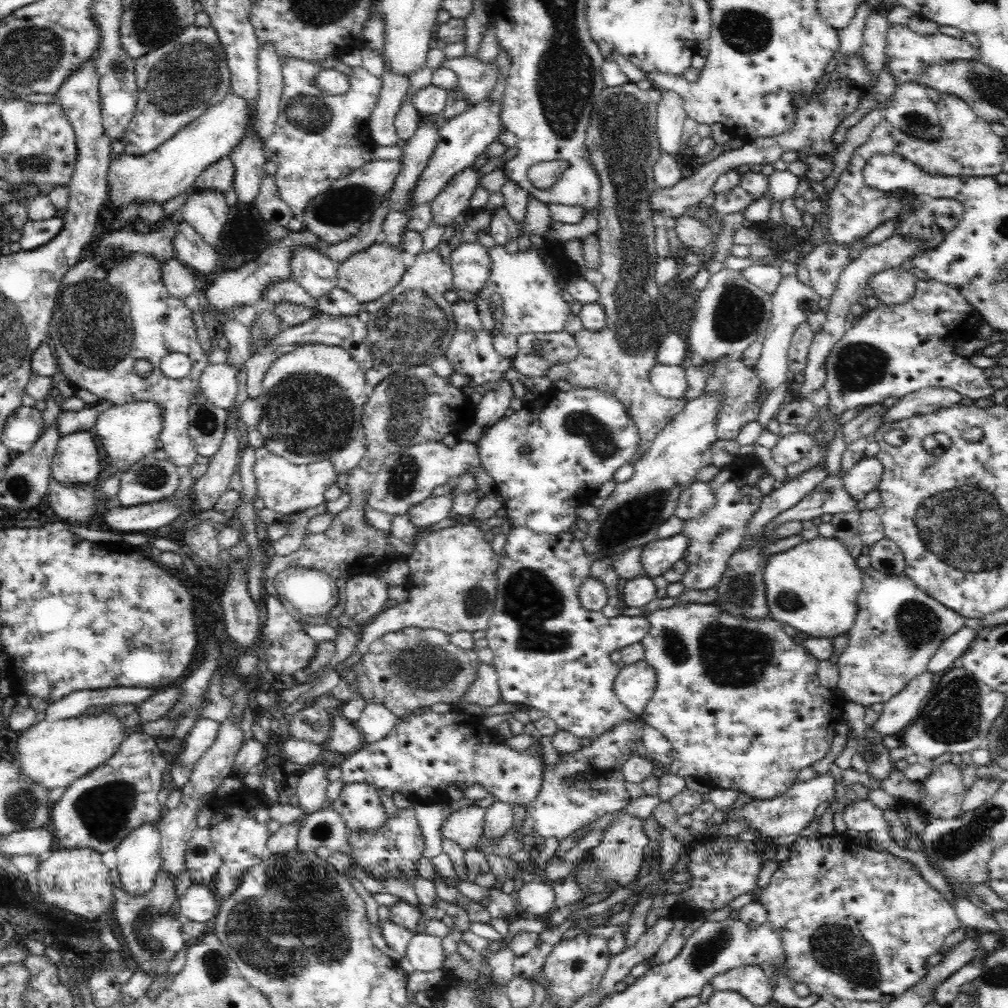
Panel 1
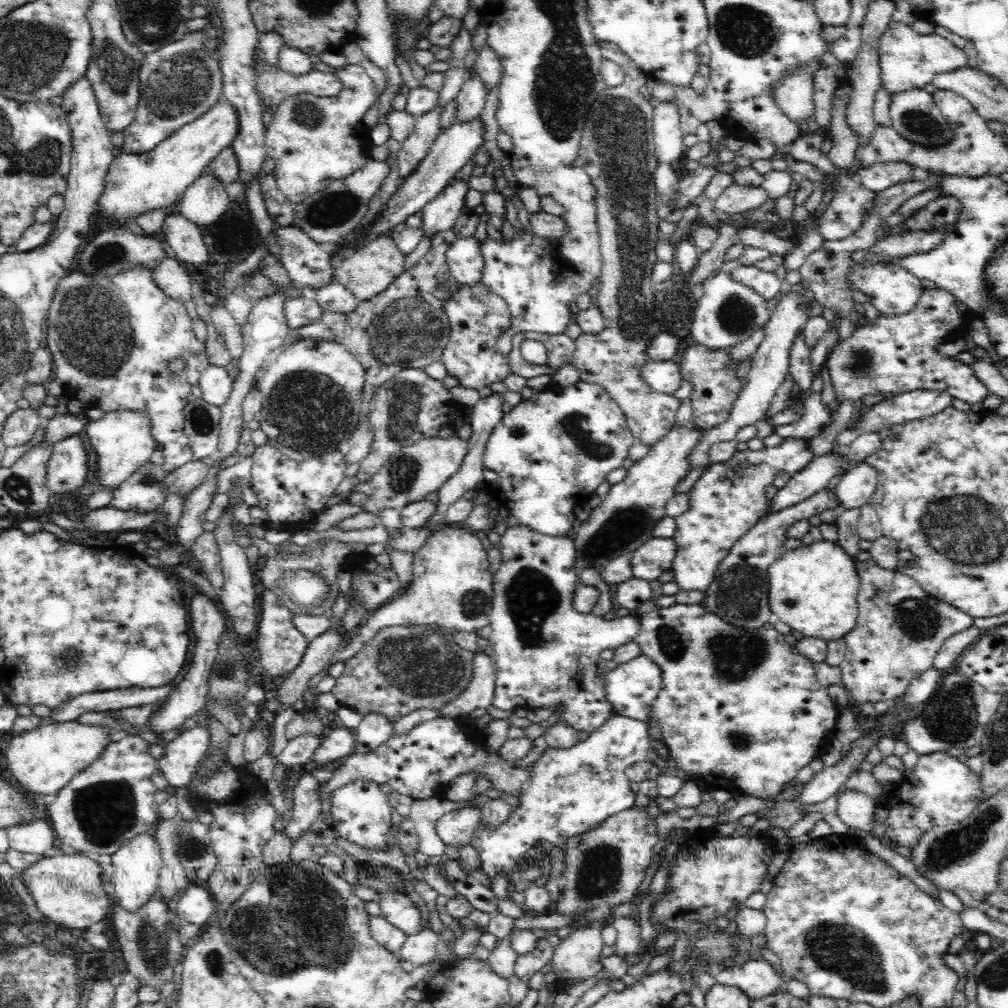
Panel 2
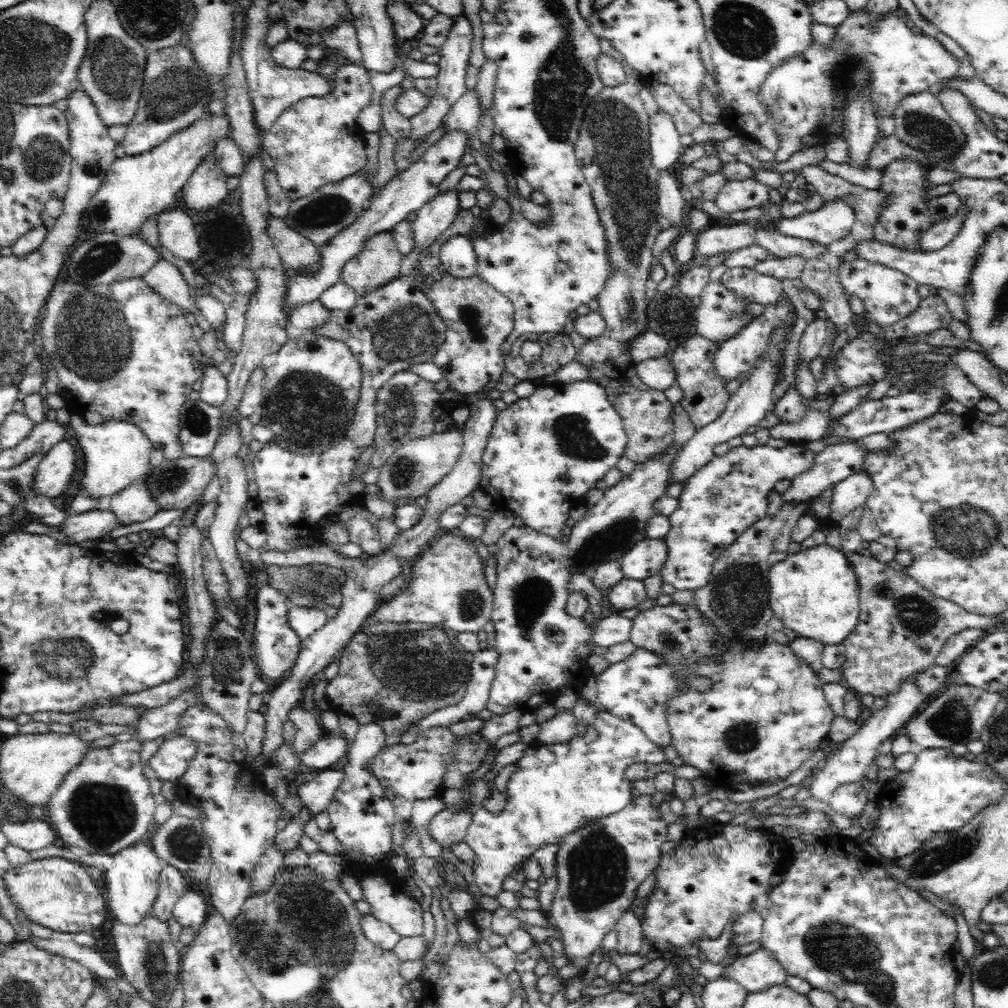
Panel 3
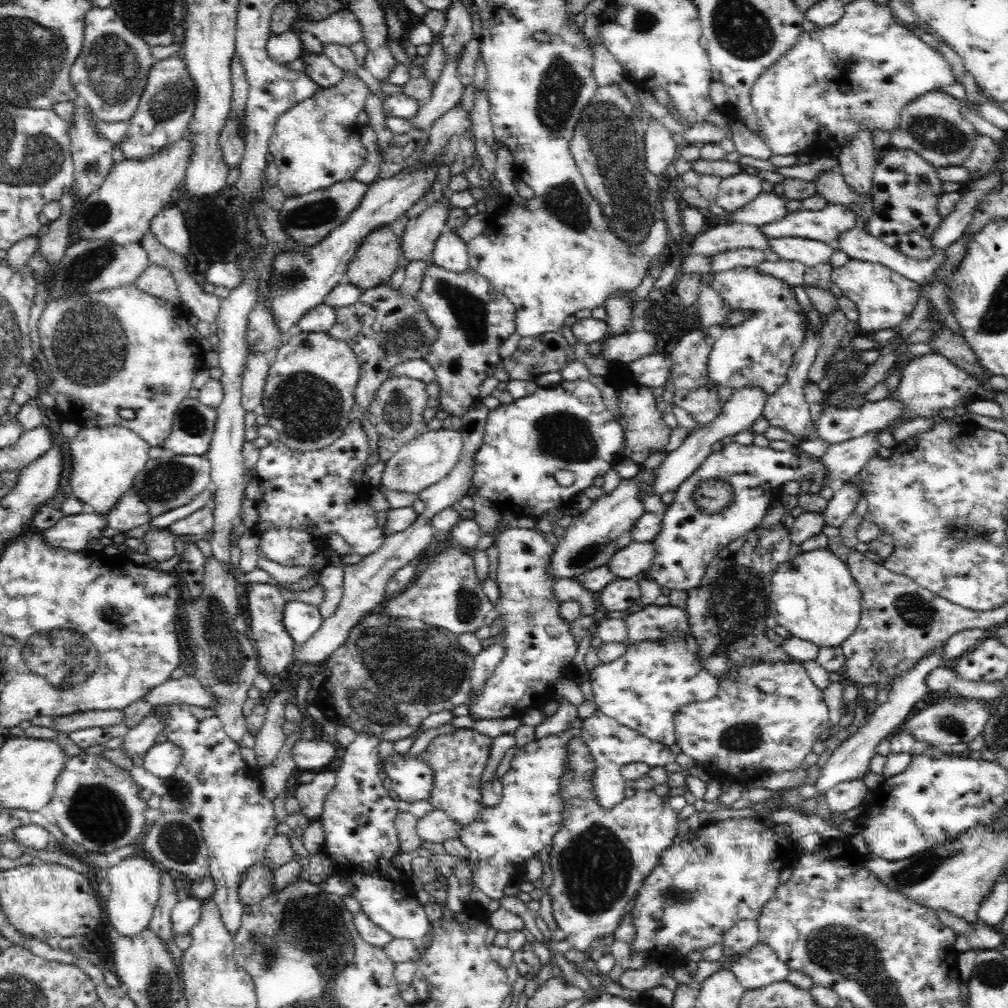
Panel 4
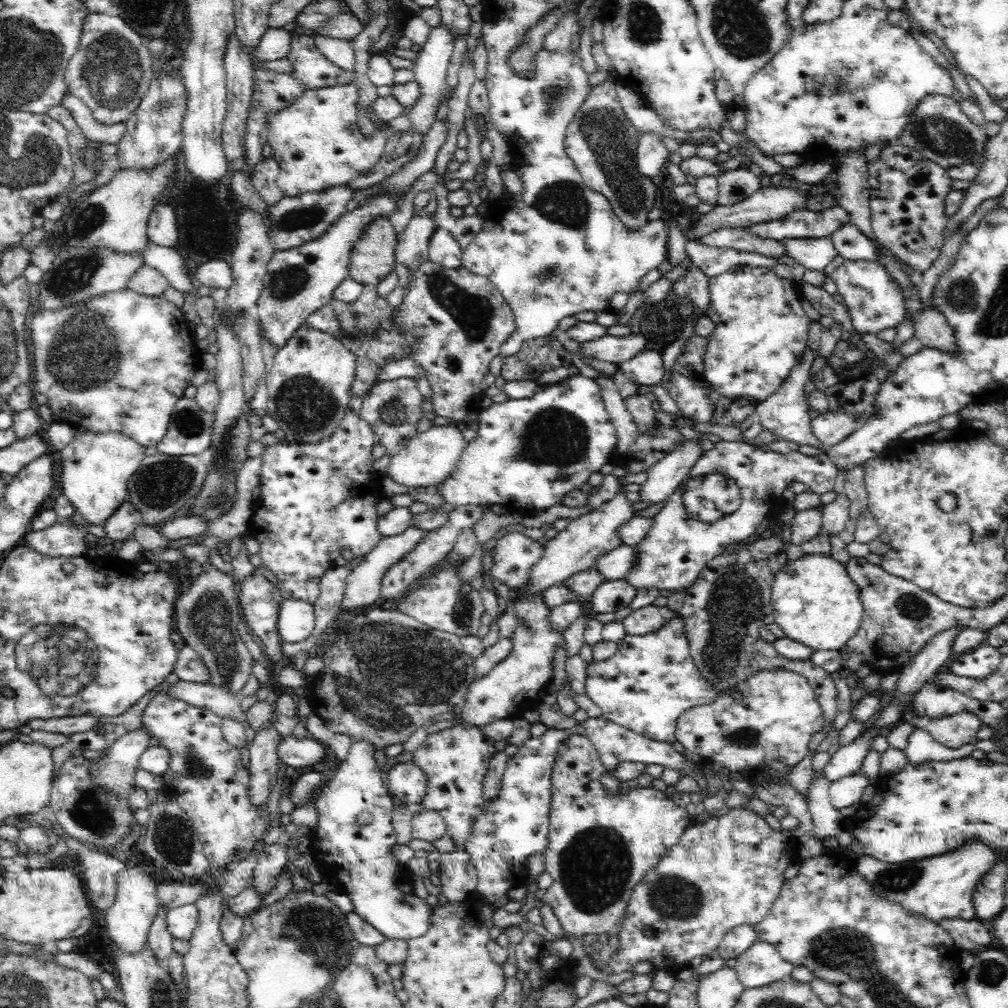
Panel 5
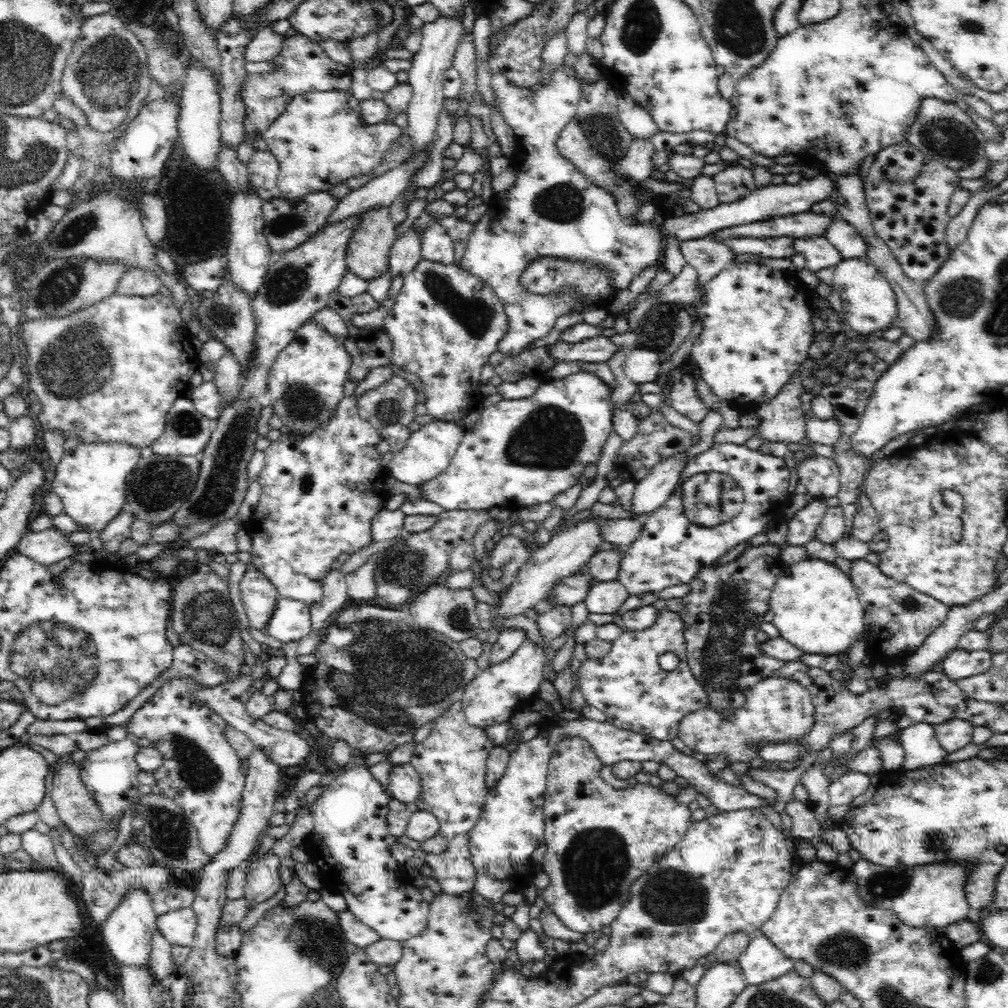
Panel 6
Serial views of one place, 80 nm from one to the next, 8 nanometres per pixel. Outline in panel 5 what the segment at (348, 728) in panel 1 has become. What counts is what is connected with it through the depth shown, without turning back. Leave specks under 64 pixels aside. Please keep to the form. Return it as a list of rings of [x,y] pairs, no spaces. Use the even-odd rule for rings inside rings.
[[[293,734],[280,736],[276,750],[279,763],[292,768],[304,768],[316,764],[327,751],[321,742],[309,735],[300,738]]]

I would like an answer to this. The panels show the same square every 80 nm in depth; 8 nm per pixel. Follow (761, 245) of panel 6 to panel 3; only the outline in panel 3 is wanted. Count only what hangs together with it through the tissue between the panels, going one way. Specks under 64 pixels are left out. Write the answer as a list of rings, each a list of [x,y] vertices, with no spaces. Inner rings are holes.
[[[745,222],[725,226],[712,225],[708,227],[708,230],[697,234],[694,244],[695,252],[708,257],[756,245],[757,230],[756,225]]]

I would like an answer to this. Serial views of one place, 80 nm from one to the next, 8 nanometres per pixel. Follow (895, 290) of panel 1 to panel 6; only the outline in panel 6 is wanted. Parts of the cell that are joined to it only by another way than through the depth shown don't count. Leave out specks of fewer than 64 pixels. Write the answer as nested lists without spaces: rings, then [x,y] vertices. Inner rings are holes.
[[[863,255],[862,258],[843,258],[835,266],[833,281],[844,302],[846,324],[851,331],[865,337],[870,332],[886,329],[896,317],[897,303],[893,291],[868,257]]]

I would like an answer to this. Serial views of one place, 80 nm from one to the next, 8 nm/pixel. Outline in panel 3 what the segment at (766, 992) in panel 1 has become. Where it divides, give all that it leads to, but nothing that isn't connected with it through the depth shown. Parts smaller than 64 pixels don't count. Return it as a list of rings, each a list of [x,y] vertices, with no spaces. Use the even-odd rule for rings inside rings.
[[[761,947],[736,958],[721,975],[735,980],[750,993],[766,990],[774,984],[784,984],[789,973],[768,950]]]

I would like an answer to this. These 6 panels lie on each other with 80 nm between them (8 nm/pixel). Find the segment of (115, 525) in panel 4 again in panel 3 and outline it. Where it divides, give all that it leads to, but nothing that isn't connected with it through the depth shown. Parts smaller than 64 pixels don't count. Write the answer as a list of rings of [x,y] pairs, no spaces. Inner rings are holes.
[[[138,477],[129,487],[111,496],[110,511],[114,513],[114,522],[119,525],[146,522],[158,512],[158,503],[148,492],[144,477]]]

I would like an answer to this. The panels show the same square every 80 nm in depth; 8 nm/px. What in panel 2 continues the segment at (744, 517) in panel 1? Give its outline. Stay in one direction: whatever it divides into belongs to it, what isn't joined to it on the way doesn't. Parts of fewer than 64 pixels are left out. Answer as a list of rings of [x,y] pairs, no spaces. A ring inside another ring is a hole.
[[[787,438],[776,446],[761,449],[736,450],[732,458],[726,462],[709,462],[708,466],[700,474],[690,490],[688,499],[690,506],[682,514],[674,518],[676,530],[674,530],[674,542],[676,542],[676,555],[672,566],[672,581],[682,590],[706,590],[708,584],[714,578],[716,566],[728,555],[732,544],[746,534],[760,518],[767,515],[768,505],[766,503],[766,488],[773,484],[774,479],[780,473],[785,472],[791,476],[800,472],[813,458],[813,448],[809,441],[804,439]]]

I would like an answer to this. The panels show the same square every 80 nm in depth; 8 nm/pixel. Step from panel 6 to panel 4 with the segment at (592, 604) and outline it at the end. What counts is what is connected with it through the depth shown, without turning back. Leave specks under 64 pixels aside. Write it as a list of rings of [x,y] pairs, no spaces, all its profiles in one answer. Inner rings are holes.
[[[615,578],[600,590],[600,595],[596,599],[598,600],[597,606],[602,607],[605,612],[612,610],[625,611],[640,600],[638,579]]]

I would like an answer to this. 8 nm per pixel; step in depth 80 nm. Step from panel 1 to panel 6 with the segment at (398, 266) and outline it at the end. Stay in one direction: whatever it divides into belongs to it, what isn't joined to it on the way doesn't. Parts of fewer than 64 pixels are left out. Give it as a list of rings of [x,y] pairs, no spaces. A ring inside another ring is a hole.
[[[390,205],[375,207],[360,214],[360,220],[350,234],[345,251],[344,260],[350,273],[354,273],[358,278],[368,282],[387,274],[388,252],[390,252],[393,242],[397,239],[394,228],[396,228],[396,224],[393,224],[390,216]]]

